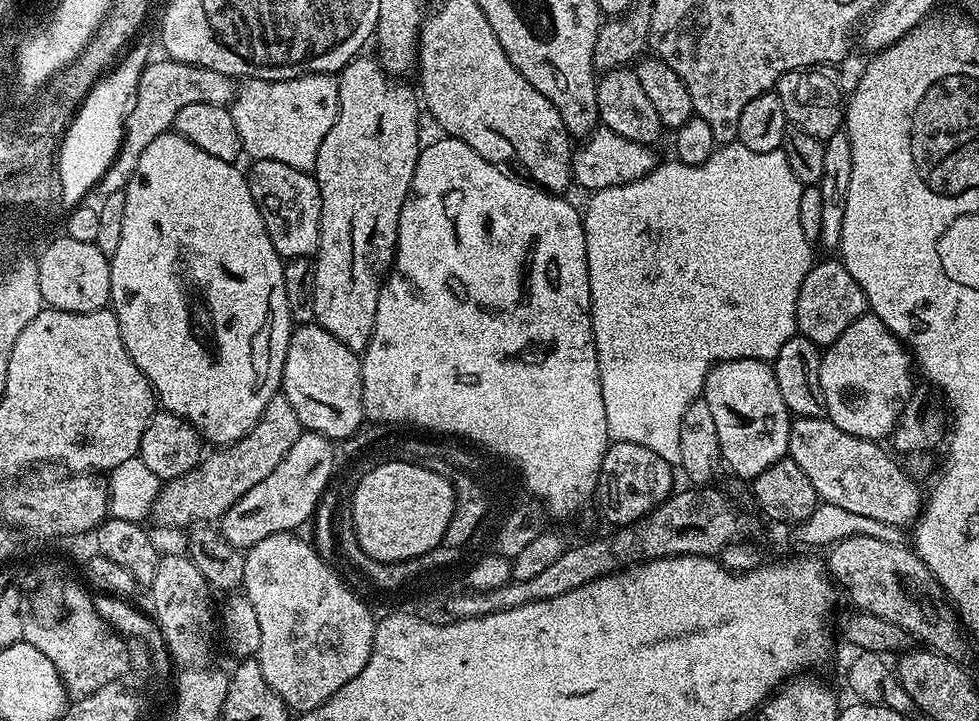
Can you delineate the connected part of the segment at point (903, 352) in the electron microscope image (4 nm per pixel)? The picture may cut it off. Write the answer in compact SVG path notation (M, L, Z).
M859 316L820 357L824 411L846 434L877 442L891 437L900 411L913 395L914 360L907 347L877 316Z

